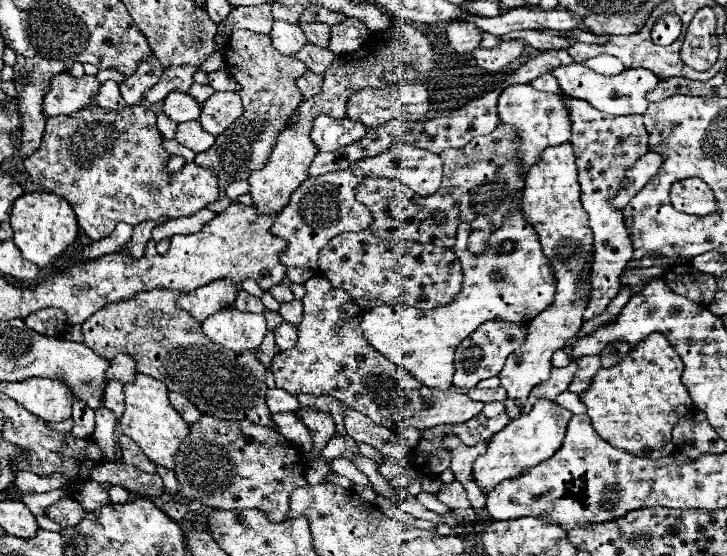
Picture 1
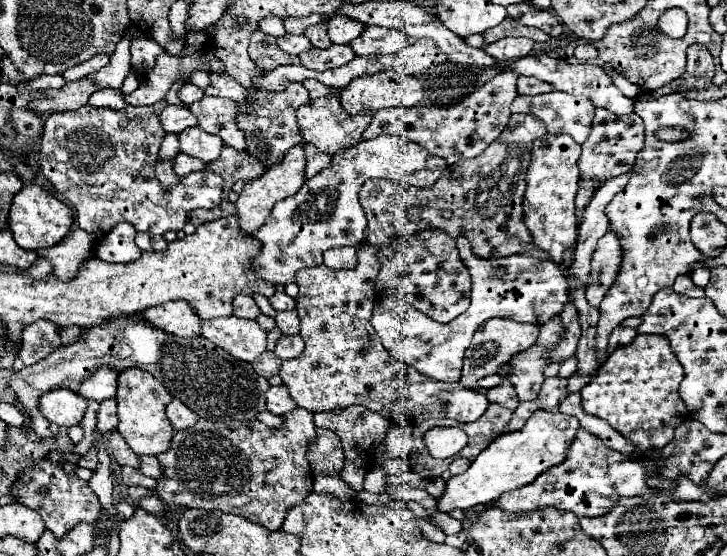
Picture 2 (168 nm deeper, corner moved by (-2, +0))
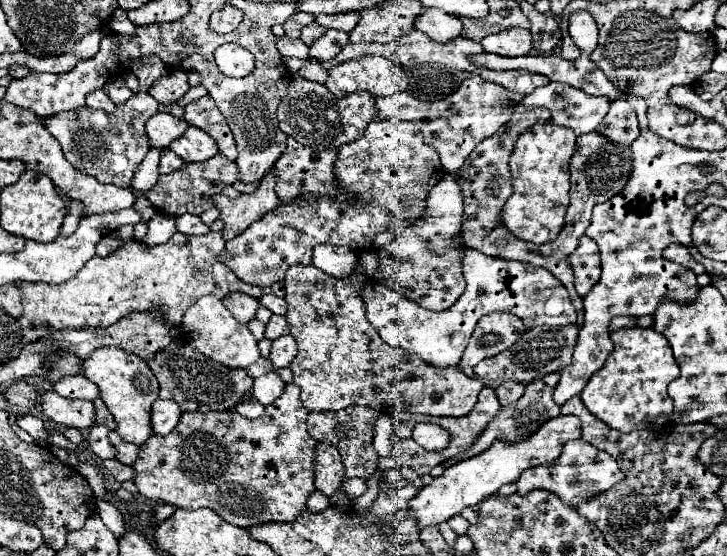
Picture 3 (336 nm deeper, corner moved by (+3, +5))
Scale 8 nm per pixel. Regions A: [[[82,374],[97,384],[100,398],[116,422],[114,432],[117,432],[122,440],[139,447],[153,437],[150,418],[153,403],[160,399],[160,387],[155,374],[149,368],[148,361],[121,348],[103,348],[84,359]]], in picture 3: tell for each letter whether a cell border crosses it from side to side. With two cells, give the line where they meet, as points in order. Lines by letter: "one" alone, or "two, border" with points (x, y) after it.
A: one

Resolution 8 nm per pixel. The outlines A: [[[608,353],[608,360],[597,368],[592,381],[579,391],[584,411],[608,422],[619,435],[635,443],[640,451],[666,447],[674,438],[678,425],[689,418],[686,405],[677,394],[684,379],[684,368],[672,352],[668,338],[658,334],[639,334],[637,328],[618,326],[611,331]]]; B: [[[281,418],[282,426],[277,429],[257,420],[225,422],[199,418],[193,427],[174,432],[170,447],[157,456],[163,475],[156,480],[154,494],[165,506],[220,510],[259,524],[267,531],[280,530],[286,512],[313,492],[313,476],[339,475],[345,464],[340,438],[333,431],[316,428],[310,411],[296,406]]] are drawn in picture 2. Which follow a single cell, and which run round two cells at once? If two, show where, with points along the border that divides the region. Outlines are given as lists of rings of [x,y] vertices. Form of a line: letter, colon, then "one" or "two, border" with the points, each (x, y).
A: two, border (638, 334), (628, 343), (618, 346), (609, 354)
B: two, border (317, 428), (314, 441), (306, 453), (313, 475)

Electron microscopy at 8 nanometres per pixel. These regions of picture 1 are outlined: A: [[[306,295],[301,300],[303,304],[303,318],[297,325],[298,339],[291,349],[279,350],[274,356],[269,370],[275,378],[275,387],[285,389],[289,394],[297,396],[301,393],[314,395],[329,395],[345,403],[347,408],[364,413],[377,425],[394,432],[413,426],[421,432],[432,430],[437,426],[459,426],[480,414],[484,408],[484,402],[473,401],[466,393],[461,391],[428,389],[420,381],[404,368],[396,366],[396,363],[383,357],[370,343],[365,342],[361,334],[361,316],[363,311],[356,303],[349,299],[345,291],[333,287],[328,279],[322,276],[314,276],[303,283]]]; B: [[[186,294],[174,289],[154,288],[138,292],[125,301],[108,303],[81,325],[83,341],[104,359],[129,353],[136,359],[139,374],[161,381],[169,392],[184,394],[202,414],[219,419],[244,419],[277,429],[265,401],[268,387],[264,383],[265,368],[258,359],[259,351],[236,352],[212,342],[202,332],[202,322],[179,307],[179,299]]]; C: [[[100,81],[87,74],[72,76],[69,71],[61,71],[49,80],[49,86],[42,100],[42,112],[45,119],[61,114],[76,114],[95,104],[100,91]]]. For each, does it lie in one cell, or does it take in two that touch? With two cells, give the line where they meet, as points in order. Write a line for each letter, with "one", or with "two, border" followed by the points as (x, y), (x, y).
A: one
B: one
C: one

